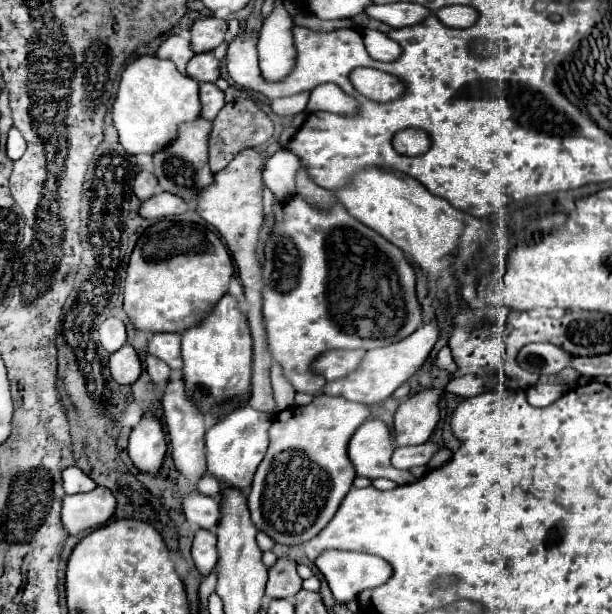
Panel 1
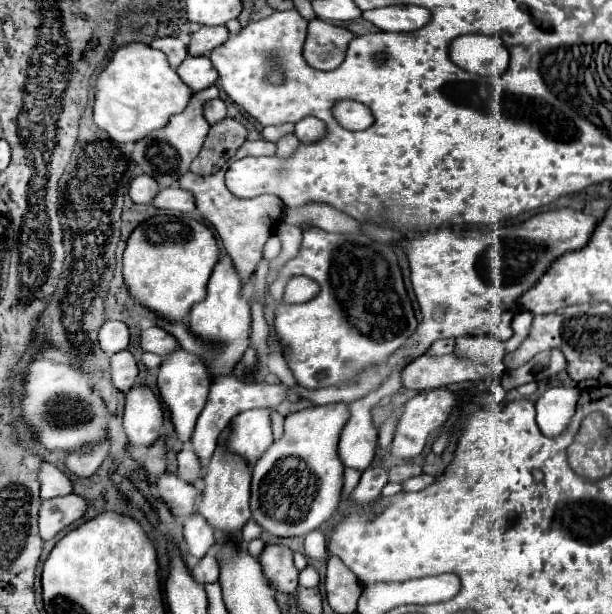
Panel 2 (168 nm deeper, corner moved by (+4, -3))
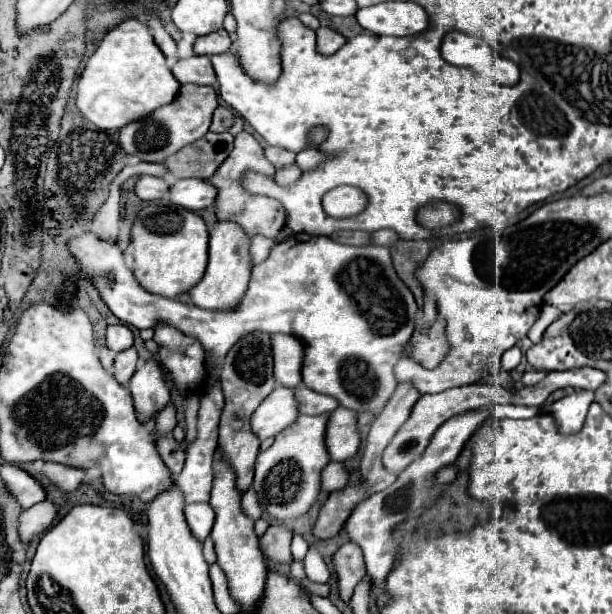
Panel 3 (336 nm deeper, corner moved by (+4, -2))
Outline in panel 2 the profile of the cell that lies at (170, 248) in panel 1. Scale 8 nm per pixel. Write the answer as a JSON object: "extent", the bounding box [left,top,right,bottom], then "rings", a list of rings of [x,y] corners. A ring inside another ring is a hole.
{"extent":[124,213,218,321],"rings":[[[160,213],[138,225],[124,249],[124,281],[130,295],[164,319],[184,321],[190,307],[206,297],[208,277],[218,261],[218,243],[202,221],[184,213]]]}

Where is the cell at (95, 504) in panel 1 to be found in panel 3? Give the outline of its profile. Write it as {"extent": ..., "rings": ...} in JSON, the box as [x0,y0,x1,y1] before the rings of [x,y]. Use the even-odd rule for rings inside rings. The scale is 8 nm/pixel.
{"extent":[18,500,60,544],"rings":[[[44,500],[44,502],[34,504],[32,508],[24,510],[20,516],[20,528],[18,528],[22,542],[28,544],[36,536],[44,534],[52,526],[52,522],[56,520],[58,510],[60,510],[60,506],[50,500]]]}

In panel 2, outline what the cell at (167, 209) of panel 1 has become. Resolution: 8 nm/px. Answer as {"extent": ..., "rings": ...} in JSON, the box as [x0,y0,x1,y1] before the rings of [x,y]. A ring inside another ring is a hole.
{"extent":[152,187,196,213],"rings":[[[180,187],[162,189],[152,203],[160,209],[170,209],[170,211],[180,211],[180,213],[192,213],[196,209],[192,193]]]}

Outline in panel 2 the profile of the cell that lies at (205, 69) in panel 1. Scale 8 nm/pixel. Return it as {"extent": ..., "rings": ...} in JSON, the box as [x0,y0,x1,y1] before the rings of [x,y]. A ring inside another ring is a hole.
{"extent":[176,57,218,93],"rings":[[[188,57],[182,61],[182,65],[176,69],[176,73],[182,77],[182,81],[194,93],[214,85],[216,83],[214,75],[218,75],[208,57]]]}

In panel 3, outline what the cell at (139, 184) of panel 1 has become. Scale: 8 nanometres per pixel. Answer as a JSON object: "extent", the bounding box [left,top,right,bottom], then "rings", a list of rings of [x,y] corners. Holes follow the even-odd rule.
{"extent":[136,176,168,200],"rings":[[[140,176],[136,182],[136,196],[140,200],[160,200],[168,192],[168,182],[154,176]]]}

